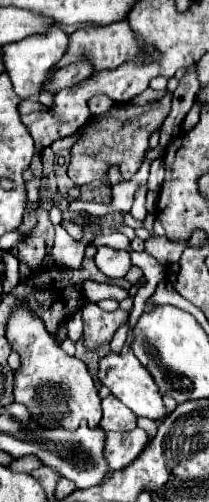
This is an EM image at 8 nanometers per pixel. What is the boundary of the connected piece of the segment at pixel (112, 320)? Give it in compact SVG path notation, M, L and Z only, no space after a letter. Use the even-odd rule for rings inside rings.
M90 303L82 309L82 319L84 319L86 345L90 349L94 349L96 345L112 339L116 329L128 319L128 313L120 311L120 309L108 313L108 311L98 309L94 303Z

